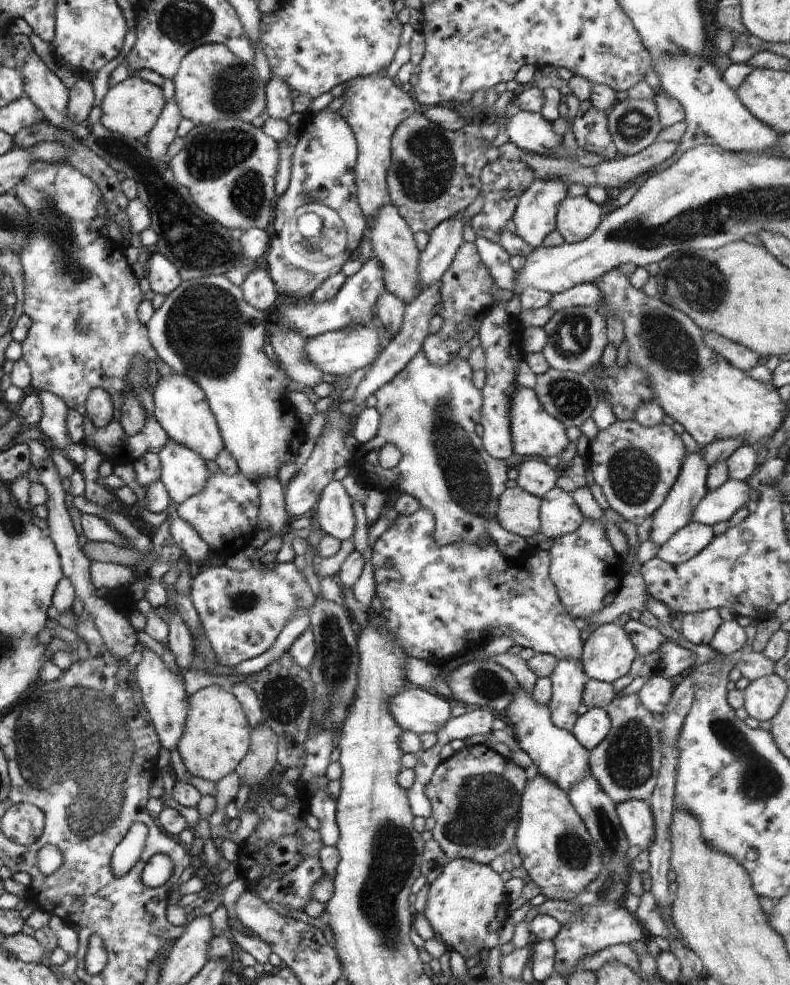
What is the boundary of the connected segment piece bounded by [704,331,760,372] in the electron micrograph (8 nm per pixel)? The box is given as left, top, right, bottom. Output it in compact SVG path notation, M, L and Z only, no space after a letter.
M704 331L704 342L708 344L708 348L712 348L722 358L726 358L729 364L740 371L748 372L758 366L760 356L756 352L752 352L750 348L736 344L716 332Z

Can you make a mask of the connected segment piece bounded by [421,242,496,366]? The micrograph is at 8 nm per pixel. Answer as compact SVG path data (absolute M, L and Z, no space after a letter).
M472 242L460 244L460 248L454 256L454 262L444 272L440 282L442 282L440 300L442 300L442 308L444 308L440 317L444 322L438 332L429 334L421 350L432 364L444 366L454 356L457 356L459 350L474 338L476 333L479 333L482 320L493 310L494 294L492 292L496 283L492 279L489 269L482 263L477 248Z

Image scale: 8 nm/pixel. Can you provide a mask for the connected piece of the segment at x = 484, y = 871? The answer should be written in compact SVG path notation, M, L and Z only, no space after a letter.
M468 858L449 860L440 877L430 884L425 916L435 934L465 960L477 957L481 950L502 947L498 929L504 926L510 916L504 882L490 865Z

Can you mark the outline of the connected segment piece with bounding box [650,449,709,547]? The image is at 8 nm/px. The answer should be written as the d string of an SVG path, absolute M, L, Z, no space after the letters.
M700 449L688 451L680 474L676 478L675 486L670 488L670 492L666 496L664 503L658 511L653 515L652 530L650 530L650 540L660 547L672 534L676 534L678 530L682 530L686 524L692 521L692 512L696 508L696 504L700 504L700 500L707 494L707 479L708 479L708 462L702 458Z

